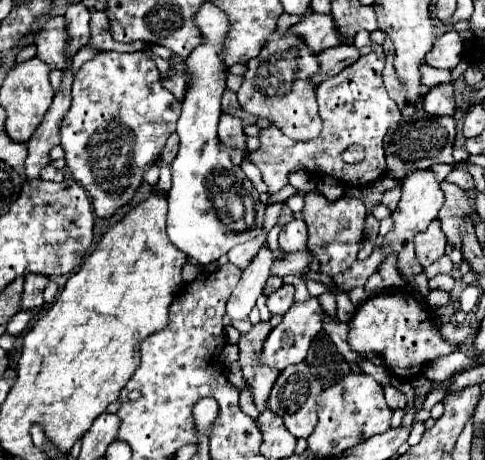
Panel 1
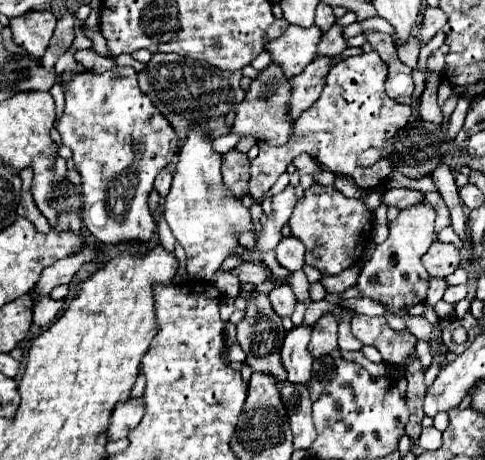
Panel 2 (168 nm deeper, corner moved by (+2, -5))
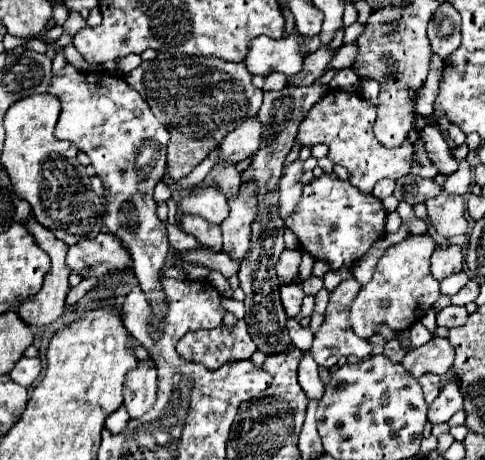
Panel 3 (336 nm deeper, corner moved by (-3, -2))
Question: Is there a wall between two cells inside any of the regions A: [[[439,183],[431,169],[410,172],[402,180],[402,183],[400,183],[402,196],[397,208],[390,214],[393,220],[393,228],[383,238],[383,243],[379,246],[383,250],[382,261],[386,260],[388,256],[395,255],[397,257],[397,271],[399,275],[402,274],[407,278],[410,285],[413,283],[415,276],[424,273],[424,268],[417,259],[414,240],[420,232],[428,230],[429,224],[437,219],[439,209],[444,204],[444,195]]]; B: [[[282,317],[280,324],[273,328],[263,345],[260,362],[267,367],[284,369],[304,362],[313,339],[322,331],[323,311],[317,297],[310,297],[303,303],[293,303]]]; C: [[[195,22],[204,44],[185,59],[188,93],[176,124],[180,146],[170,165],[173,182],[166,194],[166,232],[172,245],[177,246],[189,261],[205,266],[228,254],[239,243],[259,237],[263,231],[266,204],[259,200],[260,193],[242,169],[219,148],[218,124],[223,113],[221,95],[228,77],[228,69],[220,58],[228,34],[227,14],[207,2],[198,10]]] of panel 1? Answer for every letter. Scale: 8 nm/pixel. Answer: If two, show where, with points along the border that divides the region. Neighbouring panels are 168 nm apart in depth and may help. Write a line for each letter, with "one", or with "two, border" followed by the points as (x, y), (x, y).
A: one
B: one
C: one

